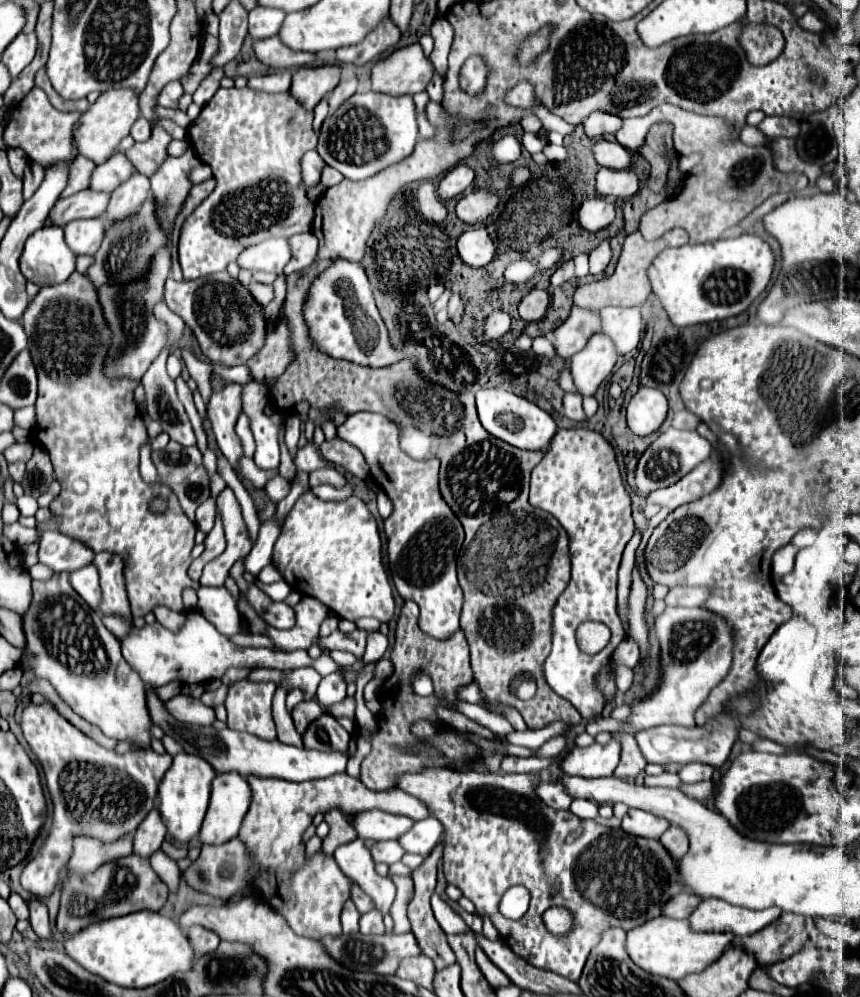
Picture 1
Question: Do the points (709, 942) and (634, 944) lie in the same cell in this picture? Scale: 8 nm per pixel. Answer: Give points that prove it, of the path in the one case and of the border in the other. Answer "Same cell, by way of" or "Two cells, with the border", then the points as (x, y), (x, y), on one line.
Same cell, by way of (688, 943)

